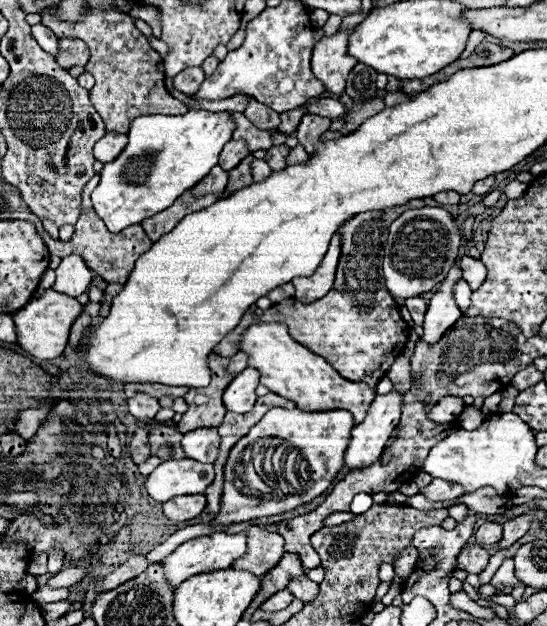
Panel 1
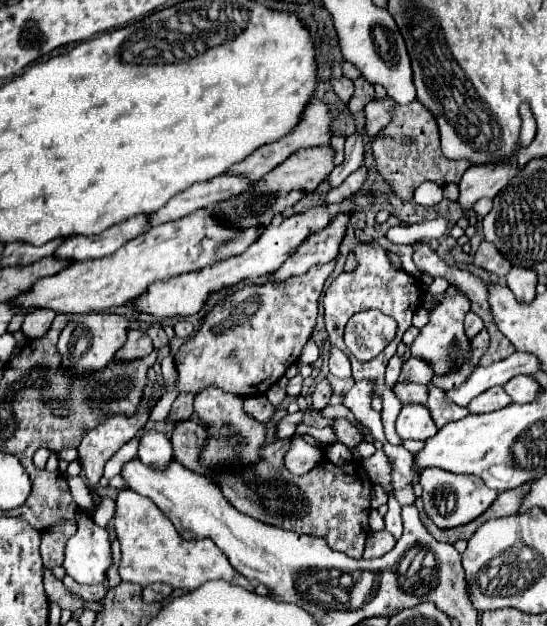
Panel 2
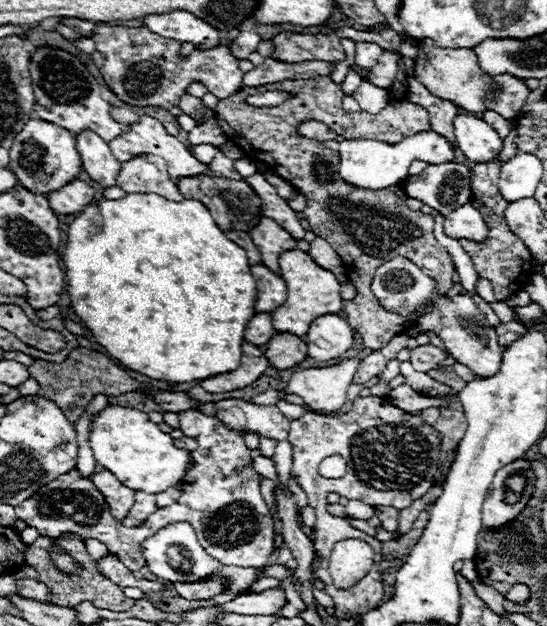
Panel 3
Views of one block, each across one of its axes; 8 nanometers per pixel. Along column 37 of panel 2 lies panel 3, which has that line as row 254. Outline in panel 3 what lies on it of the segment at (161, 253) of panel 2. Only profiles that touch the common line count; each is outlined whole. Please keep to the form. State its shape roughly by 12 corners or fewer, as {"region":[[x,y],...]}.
{"region":[[302,250],[280,256],[286,302],[276,332],[306,336],[324,314],[340,314],[340,282]]}

